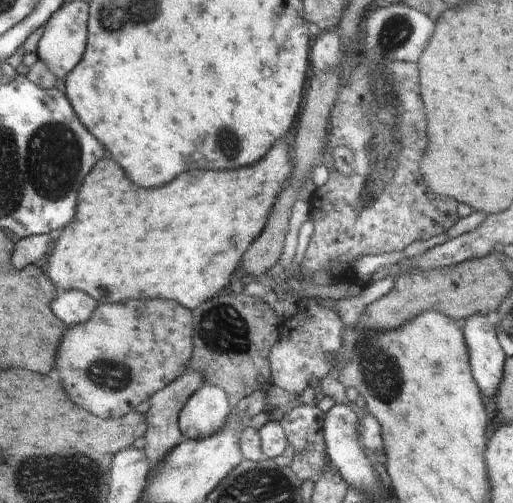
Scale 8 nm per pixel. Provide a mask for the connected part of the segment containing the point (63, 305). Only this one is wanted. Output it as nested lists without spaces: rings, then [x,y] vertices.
[[[65,290],[51,304],[51,310],[59,320],[63,320],[68,327],[72,327],[85,322],[96,304],[96,300],[89,298],[89,294],[81,290]]]

